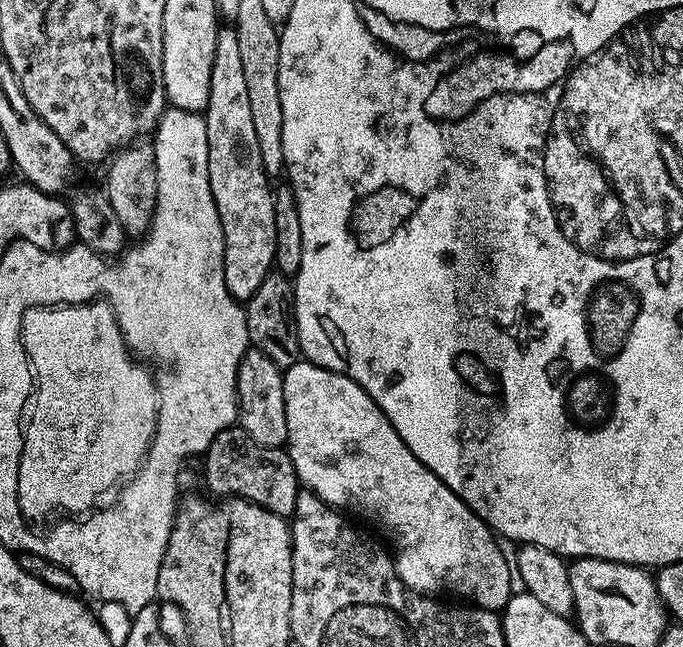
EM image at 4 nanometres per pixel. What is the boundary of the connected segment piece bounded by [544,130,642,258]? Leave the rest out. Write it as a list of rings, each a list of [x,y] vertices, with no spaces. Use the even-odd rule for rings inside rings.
[[[549,131],[544,141],[544,173],[548,179],[548,193],[552,199],[552,209],[556,215],[562,234],[583,252],[593,254],[601,251],[607,240],[620,244],[619,255],[624,258],[641,255],[642,248],[636,245],[632,236],[624,236],[623,220],[626,209],[620,197],[612,190],[612,185],[604,169],[588,155],[581,141],[568,132]]]

